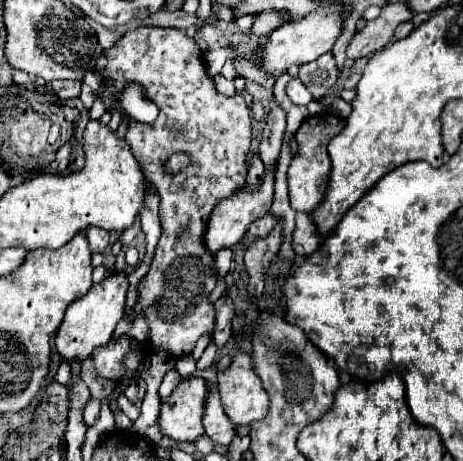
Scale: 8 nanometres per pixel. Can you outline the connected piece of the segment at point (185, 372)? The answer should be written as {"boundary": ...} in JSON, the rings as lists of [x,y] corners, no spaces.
{"boundary":[[[192,354],[184,355],[177,359],[175,367],[182,378],[188,378],[196,370],[196,362],[193,359]]]}

